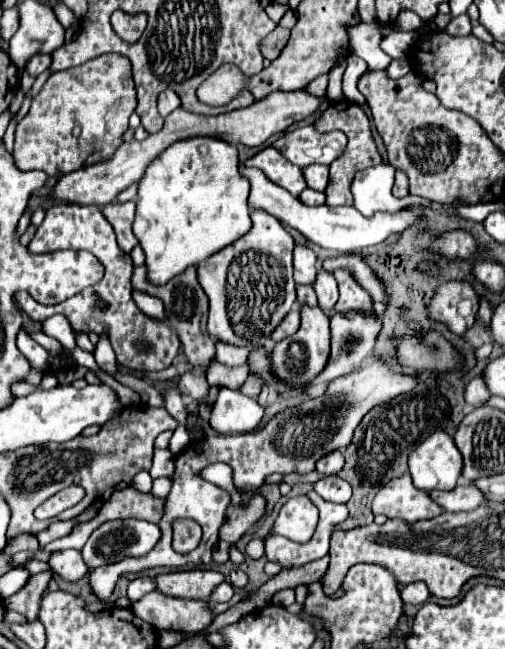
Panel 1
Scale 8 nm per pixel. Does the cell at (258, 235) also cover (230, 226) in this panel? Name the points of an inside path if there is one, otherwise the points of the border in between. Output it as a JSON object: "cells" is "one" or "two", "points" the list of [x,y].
{"cells":"two","points":[[219,252],[227,246],[233,245],[233,242],[237,242],[239,238],[245,237],[245,234],[249,233],[249,230],[252,228],[250,209]]}

